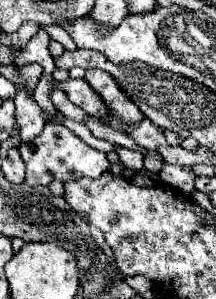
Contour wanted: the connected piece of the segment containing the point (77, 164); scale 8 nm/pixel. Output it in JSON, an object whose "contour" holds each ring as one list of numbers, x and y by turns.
{"contour":[[46,122,42,134,38,134,34,140,22,144,18,149,22,160,25,163,25,183,29,186,48,186,52,180,72,180,72,178,98,178,110,168,108,156,104,152,98,152,84,144,74,132,70,132,62,124]]}

